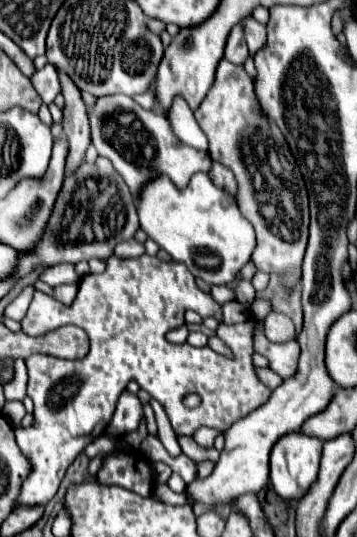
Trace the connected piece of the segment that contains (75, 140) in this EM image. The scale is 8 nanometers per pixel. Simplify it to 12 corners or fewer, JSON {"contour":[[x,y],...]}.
{"contour":[[61,70],[63,132],[69,140],[67,174],[91,144],[87,106]]}

